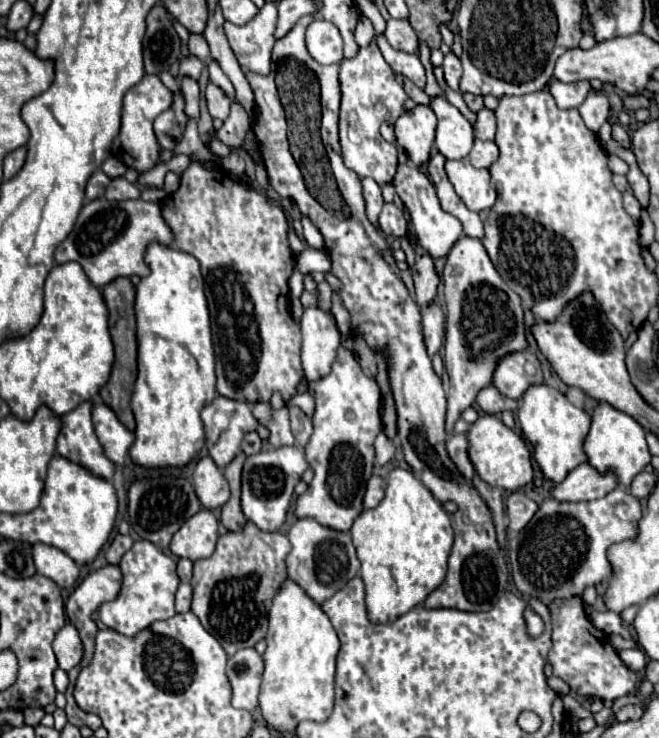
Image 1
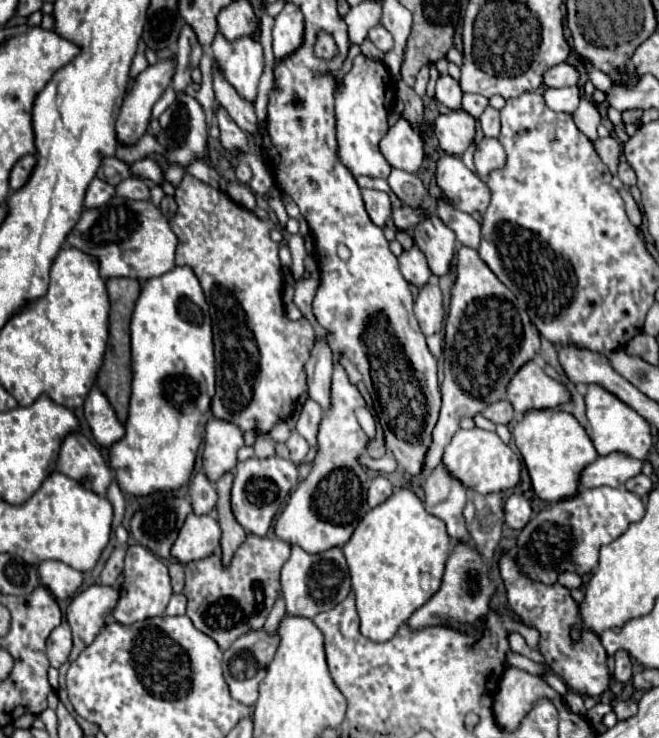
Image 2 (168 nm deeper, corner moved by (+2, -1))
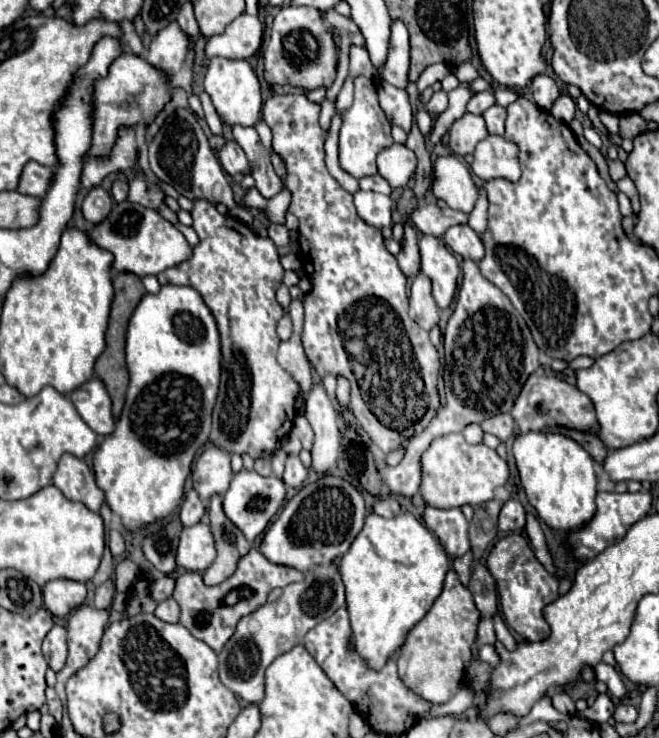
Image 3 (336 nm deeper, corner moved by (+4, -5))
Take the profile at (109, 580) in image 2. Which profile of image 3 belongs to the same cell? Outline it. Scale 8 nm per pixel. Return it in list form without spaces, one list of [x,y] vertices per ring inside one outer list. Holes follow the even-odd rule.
[[[105,581],[103,585],[99,585],[95,591],[95,609],[111,609],[113,595],[115,595],[113,581]]]

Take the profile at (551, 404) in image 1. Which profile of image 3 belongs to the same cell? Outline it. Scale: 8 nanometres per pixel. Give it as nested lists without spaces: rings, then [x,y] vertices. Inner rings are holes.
[[[525,433],[515,439],[513,457],[517,461],[527,499],[547,527],[573,533],[579,525],[587,525],[587,521],[591,521],[595,515],[597,477],[593,459],[581,445],[559,433]]]

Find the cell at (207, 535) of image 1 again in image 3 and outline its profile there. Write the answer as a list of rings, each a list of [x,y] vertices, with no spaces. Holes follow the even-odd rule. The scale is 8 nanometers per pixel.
[[[197,523],[193,527],[185,527],[179,537],[177,549],[177,565],[187,571],[203,573],[215,561],[215,543],[207,523]]]

